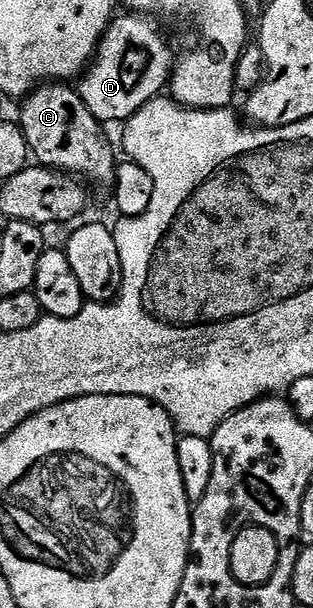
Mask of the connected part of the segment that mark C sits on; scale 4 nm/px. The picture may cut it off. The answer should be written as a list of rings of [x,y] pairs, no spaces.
[[[62,81],[43,83],[21,100],[22,132],[28,137],[30,154],[43,167],[64,171],[94,183],[113,184],[116,158],[103,124],[84,105],[73,86]]]

